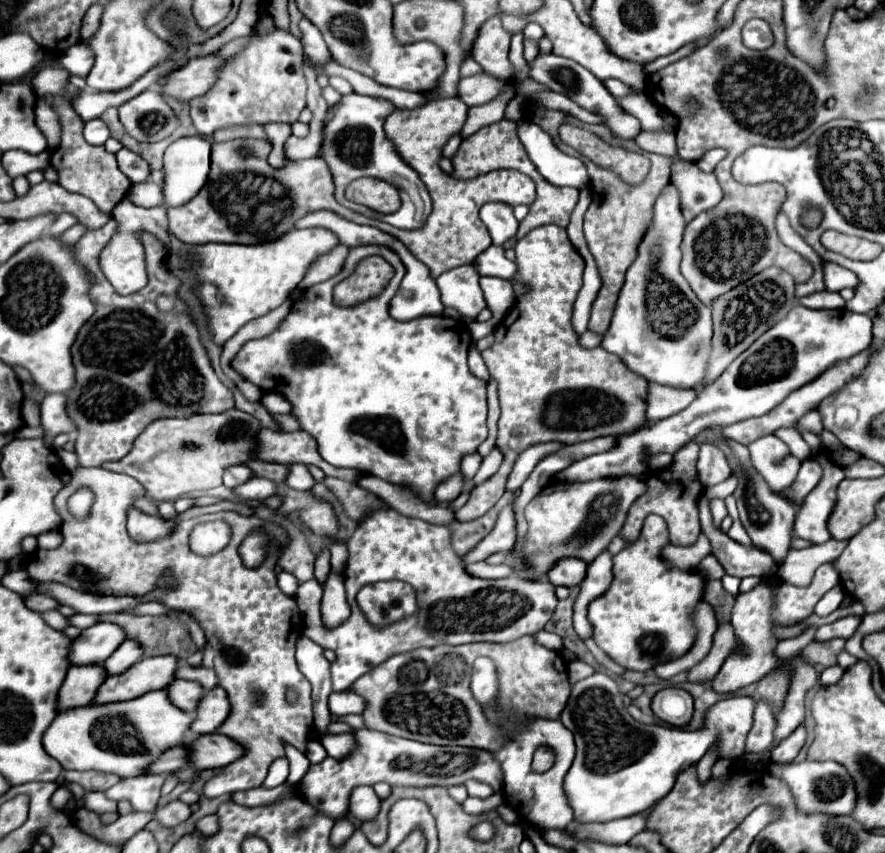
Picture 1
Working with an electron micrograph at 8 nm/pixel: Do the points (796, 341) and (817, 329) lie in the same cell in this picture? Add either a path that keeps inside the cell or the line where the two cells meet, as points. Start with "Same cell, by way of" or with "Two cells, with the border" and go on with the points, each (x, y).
Same cell, by way of (807, 335)

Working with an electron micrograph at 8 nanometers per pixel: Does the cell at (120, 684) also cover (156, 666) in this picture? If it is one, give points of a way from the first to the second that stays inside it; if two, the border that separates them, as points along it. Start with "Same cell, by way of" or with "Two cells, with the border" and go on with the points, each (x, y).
Same cell, by way of (138, 678)

